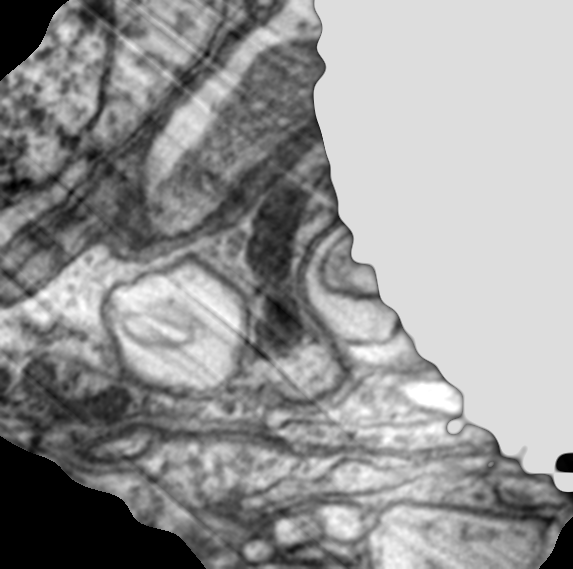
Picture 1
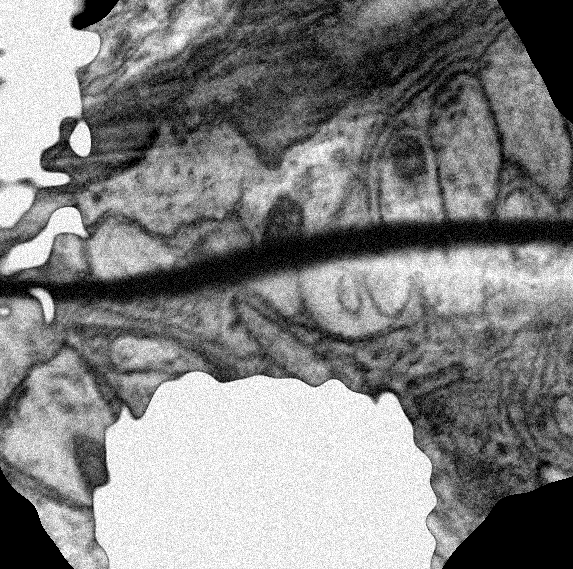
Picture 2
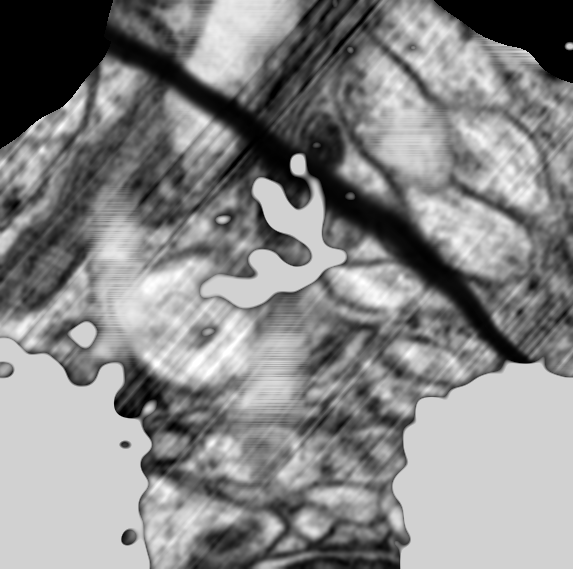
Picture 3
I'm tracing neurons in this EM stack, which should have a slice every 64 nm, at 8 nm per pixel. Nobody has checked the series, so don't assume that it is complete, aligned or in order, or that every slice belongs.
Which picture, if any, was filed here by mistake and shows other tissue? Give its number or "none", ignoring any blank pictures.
none

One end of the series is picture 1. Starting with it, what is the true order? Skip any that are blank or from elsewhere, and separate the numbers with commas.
1, 3, 2

